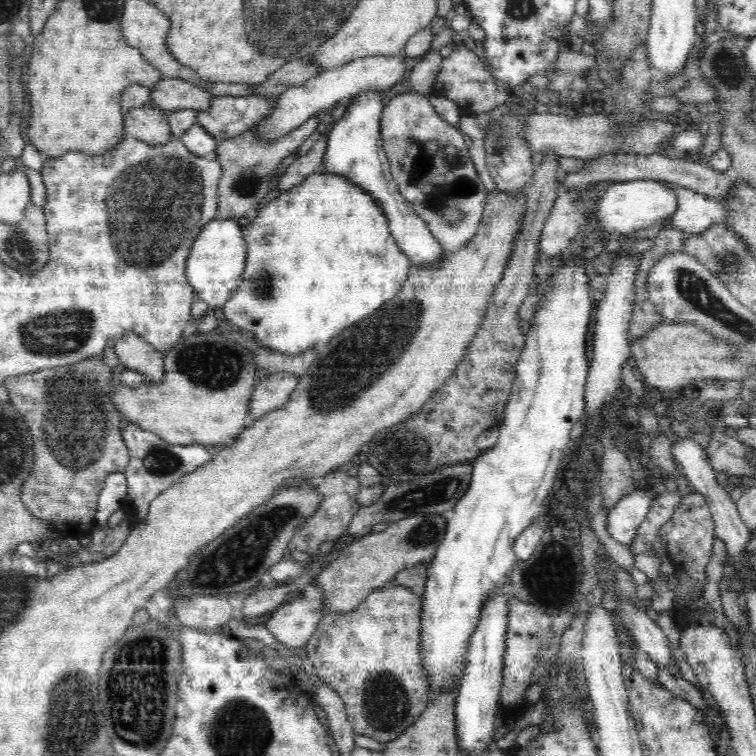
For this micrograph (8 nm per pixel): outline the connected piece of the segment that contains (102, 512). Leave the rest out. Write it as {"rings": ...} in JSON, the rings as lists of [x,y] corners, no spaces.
{"rings":[[[114,472],[106,480],[97,500],[94,529],[107,528],[108,518],[122,509],[122,500],[127,491],[126,477],[122,472]]]}

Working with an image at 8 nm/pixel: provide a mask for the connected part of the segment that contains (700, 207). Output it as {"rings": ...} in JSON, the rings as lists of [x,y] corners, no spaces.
{"rings":[[[664,182],[668,189],[676,193],[678,208],[670,216],[674,230],[690,234],[702,234],[712,224],[724,223],[727,219],[726,207],[718,199],[700,194],[688,188],[676,186],[676,182]]]}

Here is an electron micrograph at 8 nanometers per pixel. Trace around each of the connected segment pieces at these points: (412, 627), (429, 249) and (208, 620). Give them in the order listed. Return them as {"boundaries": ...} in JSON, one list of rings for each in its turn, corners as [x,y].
{"boundaries":[[[[386,584],[377,589],[373,589],[355,609],[351,611],[338,611],[326,612],[320,619],[317,629],[314,634],[308,640],[305,649],[307,657],[312,662],[312,666],[316,671],[317,677],[326,685],[330,691],[336,692],[340,695],[340,698],[346,705],[345,711],[347,714],[347,721],[353,726],[355,734],[362,736],[368,736],[368,738],[374,738],[381,743],[387,743],[388,741],[397,739],[411,724],[414,724],[422,714],[424,708],[426,708],[429,701],[429,690],[431,687],[431,680],[428,679],[428,669],[424,667],[424,655],[422,655],[422,612],[424,610],[424,599],[422,596],[418,596],[410,588],[406,588],[405,585],[392,585]]],[[[364,89],[351,98],[346,114],[337,120],[327,138],[326,152],[320,170],[336,171],[348,179],[356,181],[362,189],[370,192],[381,202],[388,217],[390,231],[397,241],[401,251],[411,260],[411,264],[418,268],[436,268],[444,260],[443,246],[430,232],[427,224],[411,210],[411,204],[399,194],[398,186],[392,177],[390,163],[382,148],[381,114],[385,105],[382,101],[382,89]]],[[[224,595],[193,596],[178,606],[177,616],[183,627],[216,631],[230,620],[232,608]]]]}

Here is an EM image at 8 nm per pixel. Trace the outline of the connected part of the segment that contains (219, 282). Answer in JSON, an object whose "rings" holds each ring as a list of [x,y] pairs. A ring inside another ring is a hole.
{"rings":[[[214,219],[202,227],[202,230],[195,238],[196,242],[192,244],[190,254],[186,259],[186,278],[190,286],[194,289],[196,298],[201,298],[208,304],[210,309],[222,307],[223,304],[233,295],[233,292],[241,283],[242,273],[245,269],[247,258],[247,242],[242,237],[242,229],[238,220]]]}

